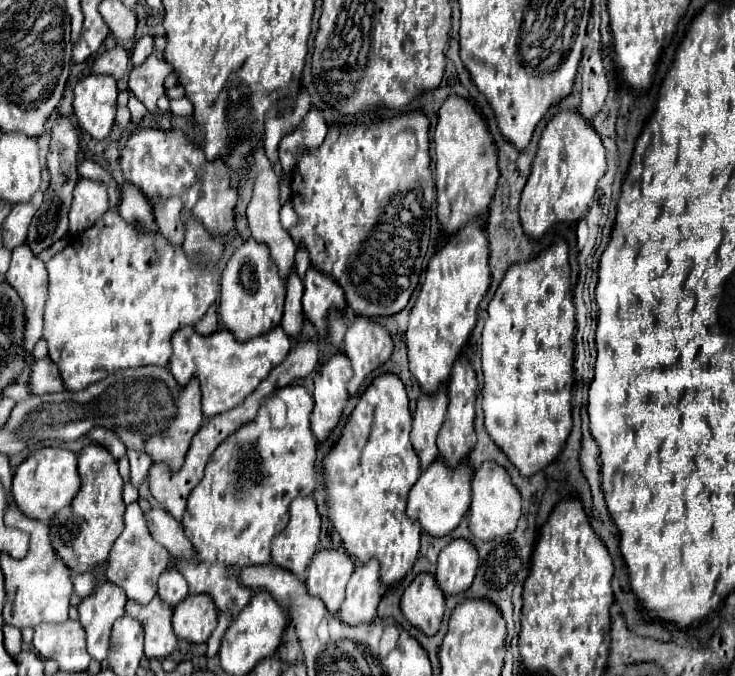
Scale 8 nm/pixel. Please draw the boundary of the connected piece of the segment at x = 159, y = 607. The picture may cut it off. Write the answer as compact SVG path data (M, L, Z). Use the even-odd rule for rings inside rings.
M159 596L151 600L147 606L137 606L135 602L127 602L125 614L139 620L145 632L145 654L149 658L167 658L177 648L177 636L171 626L173 608L167 606Z

